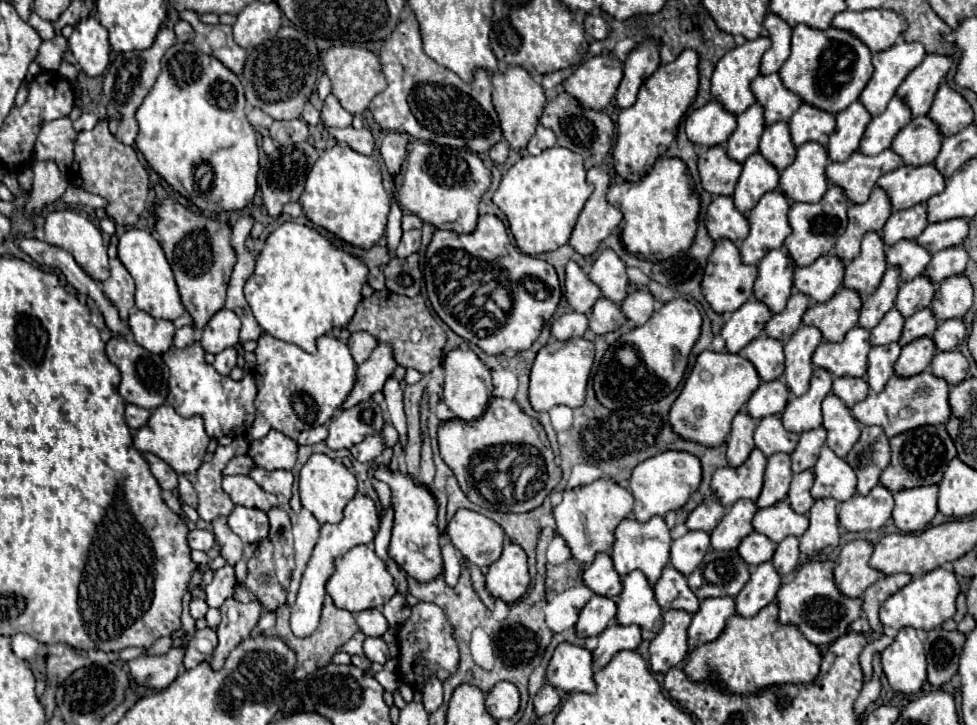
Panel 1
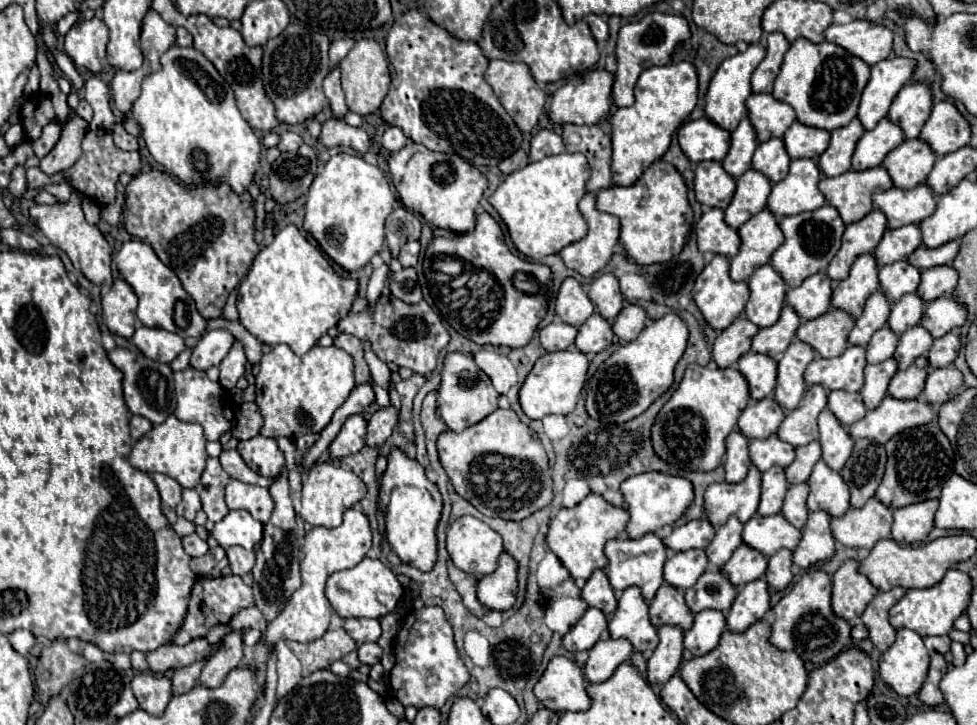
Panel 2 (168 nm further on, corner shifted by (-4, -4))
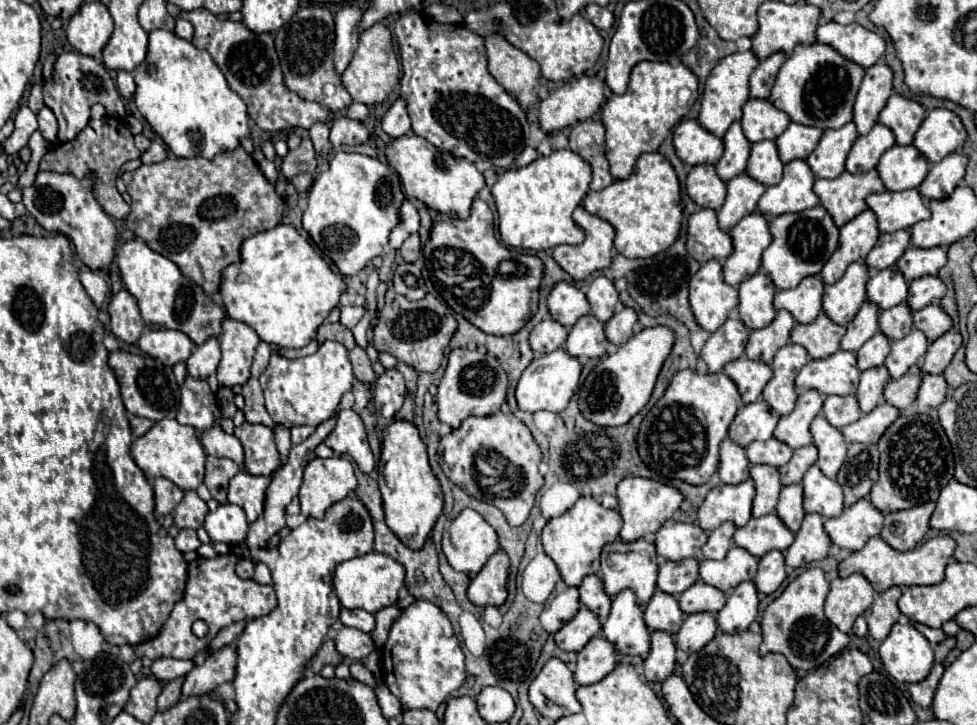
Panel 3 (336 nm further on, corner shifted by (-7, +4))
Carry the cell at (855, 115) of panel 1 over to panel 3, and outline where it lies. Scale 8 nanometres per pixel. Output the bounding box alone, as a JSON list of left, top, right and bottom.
[807,122,857,178]

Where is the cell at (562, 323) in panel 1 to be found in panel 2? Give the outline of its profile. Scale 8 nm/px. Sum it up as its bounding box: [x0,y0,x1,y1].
[538,320,578,352]

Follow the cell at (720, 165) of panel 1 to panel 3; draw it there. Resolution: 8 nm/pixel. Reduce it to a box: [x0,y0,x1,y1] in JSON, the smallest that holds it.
[685,164,727,210]

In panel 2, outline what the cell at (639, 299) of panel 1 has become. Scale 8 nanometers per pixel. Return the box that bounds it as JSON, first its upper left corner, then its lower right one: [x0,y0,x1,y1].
[612,304,646,342]

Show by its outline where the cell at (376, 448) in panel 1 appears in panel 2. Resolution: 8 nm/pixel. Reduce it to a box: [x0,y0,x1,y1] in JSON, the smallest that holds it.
[366,404,398,448]

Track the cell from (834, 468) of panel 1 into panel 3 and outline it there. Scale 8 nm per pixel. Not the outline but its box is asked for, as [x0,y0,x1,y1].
[803,464,843,518]

